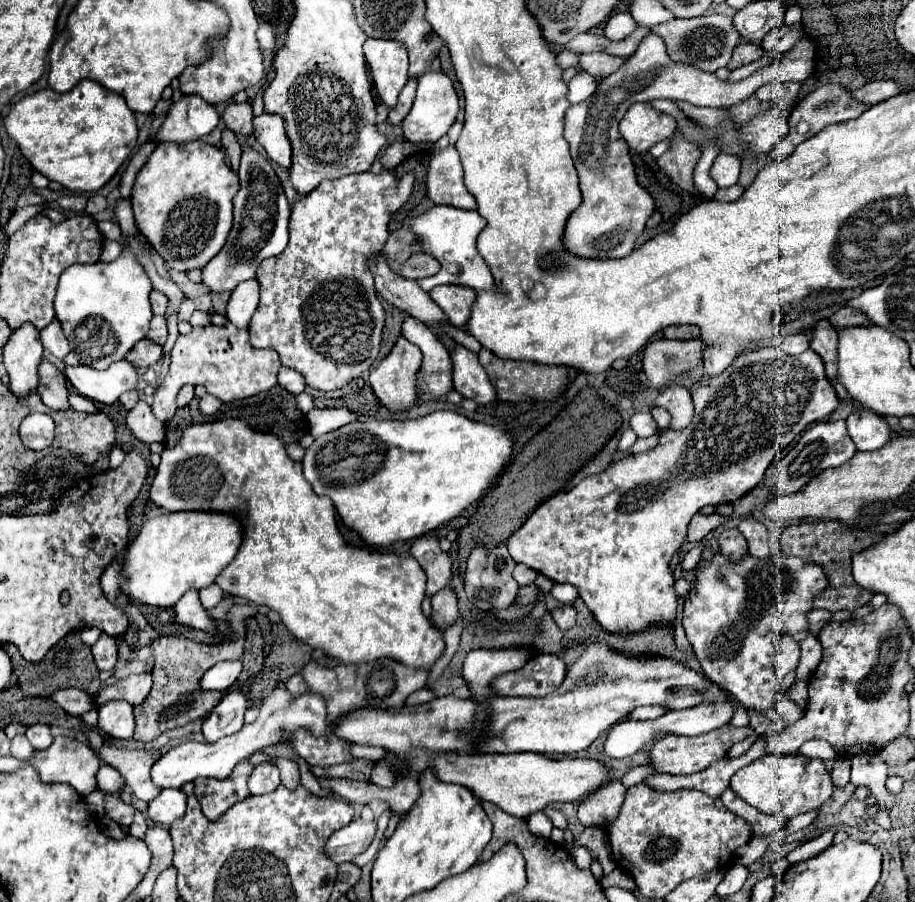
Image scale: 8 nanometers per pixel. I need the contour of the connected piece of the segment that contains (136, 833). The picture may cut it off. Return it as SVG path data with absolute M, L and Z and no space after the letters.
M137 811L135 819L133 819L133 827L129 827L129 833L131 833L133 837L137 837L137 839L143 839L143 837L145 837L145 831L147 831L147 821L145 821L145 817Z

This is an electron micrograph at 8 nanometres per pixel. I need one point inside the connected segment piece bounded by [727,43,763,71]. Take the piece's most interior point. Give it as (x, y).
(745, 53)

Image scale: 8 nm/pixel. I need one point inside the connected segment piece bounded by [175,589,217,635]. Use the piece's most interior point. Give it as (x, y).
(189, 612)

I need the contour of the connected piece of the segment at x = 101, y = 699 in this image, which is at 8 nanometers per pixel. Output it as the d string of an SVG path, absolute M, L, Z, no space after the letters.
M141 673L141 675L129 675L125 679L119 679L111 685L101 685L99 693L93 697L93 705L99 707L111 699L123 699L129 701L131 705L141 705L149 691L151 691L151 675Z

